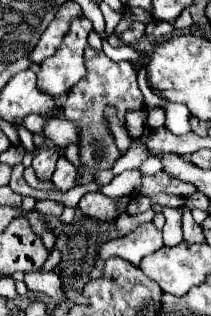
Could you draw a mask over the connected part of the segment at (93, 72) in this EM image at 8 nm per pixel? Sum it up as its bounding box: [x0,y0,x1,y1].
[62,46,144,184]

